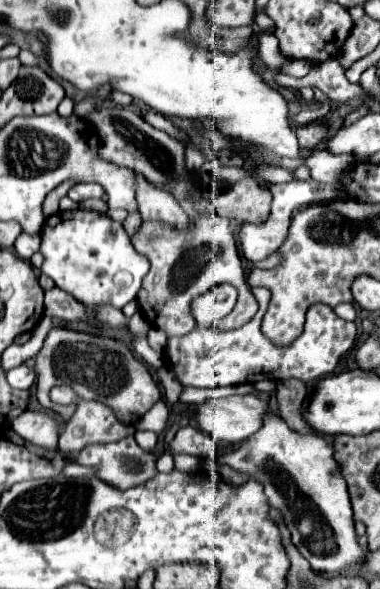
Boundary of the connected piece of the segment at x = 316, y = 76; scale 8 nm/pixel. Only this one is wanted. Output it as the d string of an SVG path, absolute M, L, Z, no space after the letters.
M328 59L320 65L316 65L312 69L312 73L306 75L304 79L296 79L279 73L275 78L275 82L281 87L290 89L316 87L326 97L330 97L330 101L334 101L334 103L344 103L348 99L354 99L354 97L362 95L360 85L352 85L346 79L344 69L340 67L340 63L336 59Z

